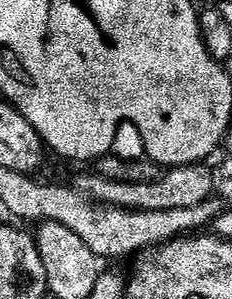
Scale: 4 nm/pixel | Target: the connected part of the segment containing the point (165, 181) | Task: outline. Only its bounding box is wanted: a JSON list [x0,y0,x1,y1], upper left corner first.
[77,164,215,211]

